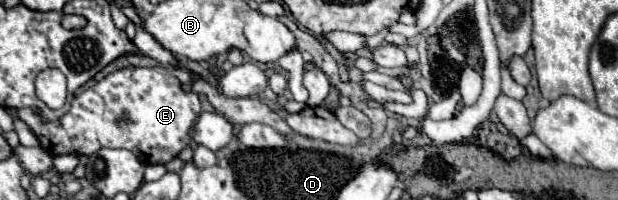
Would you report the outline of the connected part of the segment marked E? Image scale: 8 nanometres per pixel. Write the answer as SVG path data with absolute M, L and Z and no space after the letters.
M126 68L118 70L112 76L106 76L104 80L96 82L94 86L86 88L84 92L76 94L72 100L72 108L68 114L64 114L56 122L42 122L40 116L30 108L16 110L16 116L30 126L30 130L40 140L40 146L50 156L60 154L94 154L100 148L126 148L138 156L144 164L166 164L172 158L176 158L188 144L190 144L190 128L194 120L198 118L202 106L198 94L192 90L184 90L180 80L168 72L162 72L158 68Z

